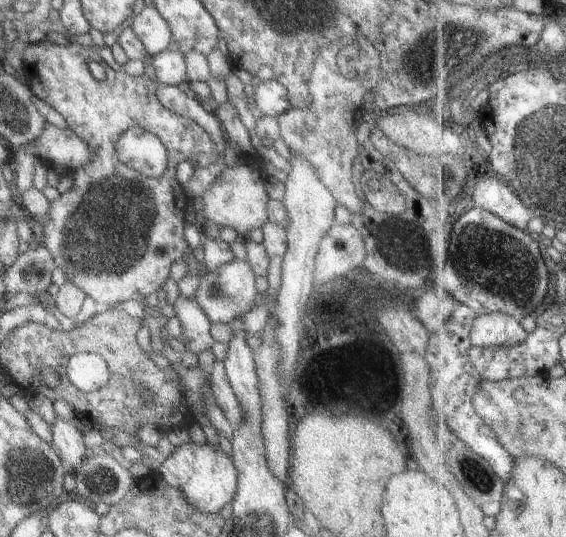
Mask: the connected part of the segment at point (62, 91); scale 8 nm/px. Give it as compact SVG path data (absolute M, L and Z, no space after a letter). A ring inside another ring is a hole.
M47 40L38 41L27 43L21 60L24 80L32 96L37 96L61 114L66 128L71 129L90 151L88 159L73 169L71 188L48 204L45 217L37 219L42 226L44 247L51 253L57 268L65 273L66 280L78 286L85 297L91 297L97 308L104 310L120 306L120 303L129 299L145 306L146 296L155 293L168 277L169 266L188 250L182 233L187 196L175 177L175 167L183 160L191 161L195 169L207 166L218 158L218 150L205 130L193 121L168 111L157 101L157 82L153 78L148 78L144 73L129 75L122 68L115 71L93 48L75 43L58 45ZM91 60L103 67L103 80L96 80L89 73L87 66ZM131 126L152 131L164 146L166 167L159 176L143 176L116 159L113 151L116 139Z

